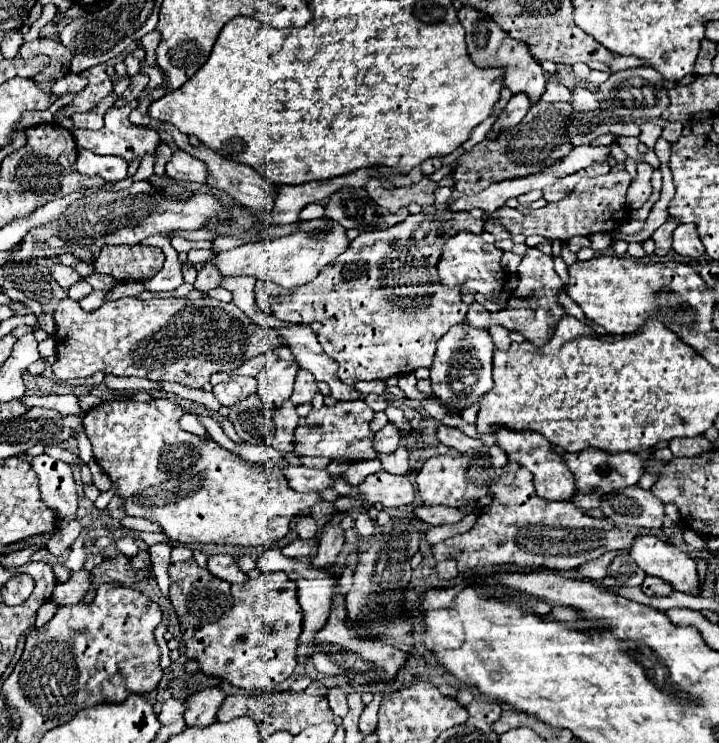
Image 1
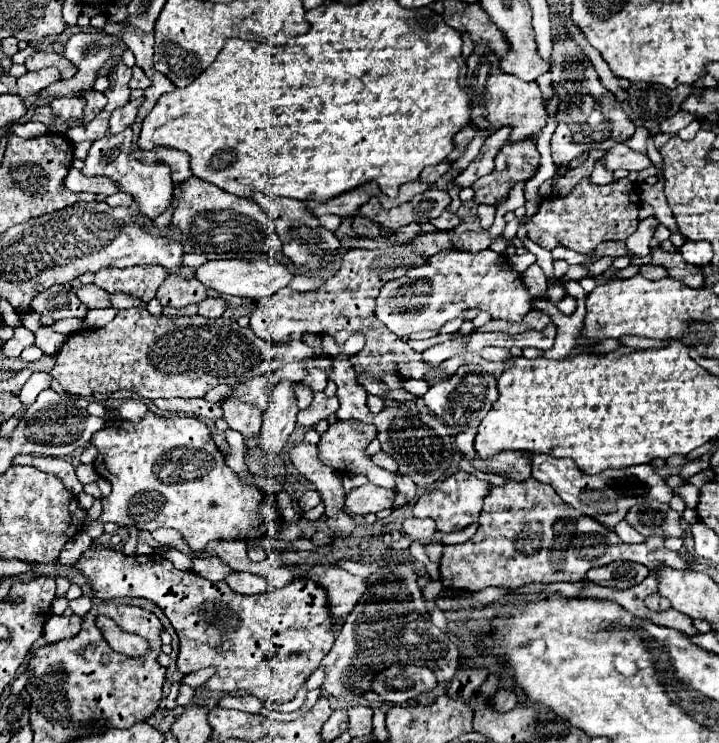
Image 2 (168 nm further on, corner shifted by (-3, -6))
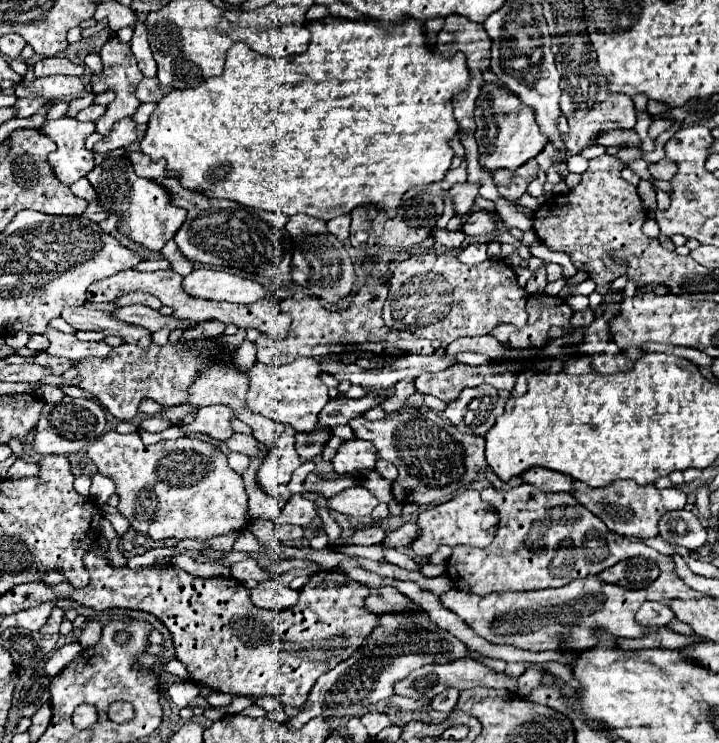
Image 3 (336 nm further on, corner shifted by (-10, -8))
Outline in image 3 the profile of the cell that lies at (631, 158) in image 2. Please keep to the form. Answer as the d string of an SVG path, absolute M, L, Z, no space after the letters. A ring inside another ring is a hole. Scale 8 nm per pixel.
M664 158L658 164L650 164L650 174L656 180L672 180L676 176L676 164L672 160Z

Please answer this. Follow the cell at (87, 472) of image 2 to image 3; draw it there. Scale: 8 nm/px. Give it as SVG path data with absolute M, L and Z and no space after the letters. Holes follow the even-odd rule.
M94 474L94 476L92 476L90 488L90 500L92 500L92 502L96 502L98 506L102 506L102 504L108 502L108 498L114 493L115 484L110 478L106 478L106 476L102 476L102 474Z

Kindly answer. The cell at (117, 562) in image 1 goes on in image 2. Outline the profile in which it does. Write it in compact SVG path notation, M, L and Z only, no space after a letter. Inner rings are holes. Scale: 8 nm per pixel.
M97 546L97 548L89 548L83 552L83 556L79 558L77 562L77 568L89 578L91 582L91 588L93 588L93 594L101 600L107 600L107 598L125 598L125 596L139 596L139 598L147 598L151 602L155 602L163 612L165 616L169 618L169 622L173 624L177 636L179 636L179 642L181 642L181 650L179 650L179 658L177 658L177 668L181 674L191 674L191 672L197 672L201 668L207 668L207 666L213 666L217 672L213 674L213 678L209 678L203 686L207 690L221 690L221 692L231 692L231 690L245 690L253 696L257 696L259 700L271 700L271 702L277 702L277 704L283 704L283 702L289 702L293 700L293 696L297 694L297 690L301 688L301 684L305 682L305 678L319 666L321 658L331 650L333 646L333 636L331 636L331 624L335 624L337 620L331 620L327 616L327 600L323 600L323 588L319 588L315 582L311 580L293 580L291 584L287 584L285 588L275 588L267 594L255 594L255 596L239 596L237 592L233 592L231 588L227 588L225 582L209 582L205 578L201 578L199 574L191 572L191 570L177 570L167 558L159 556L159 554L149 554L149 556L123 556L121 552L117 550L111 550L111 548L103 548L103 546Z

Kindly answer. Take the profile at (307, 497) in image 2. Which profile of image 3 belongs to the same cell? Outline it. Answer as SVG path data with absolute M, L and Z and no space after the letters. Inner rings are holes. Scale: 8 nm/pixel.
M294 494L294 498L290 498L290 502L286 502L286 506L282 509L282 516L280 516L280 520L284 524L296 524L296 526L304 526L312 518L316 518L314 502L300 494Z

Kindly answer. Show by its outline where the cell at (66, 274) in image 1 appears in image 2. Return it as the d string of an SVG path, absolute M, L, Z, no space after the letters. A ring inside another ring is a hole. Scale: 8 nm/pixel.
M79 284L75 292L87 308L109 308L109 294L95 284Z

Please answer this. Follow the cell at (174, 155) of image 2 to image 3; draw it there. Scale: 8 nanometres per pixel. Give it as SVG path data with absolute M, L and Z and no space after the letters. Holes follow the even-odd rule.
M126 152L126 158L132 162L134 172L142 178L162 178L162 176L174 176L164 170L164 162L152 162L142 152Z

